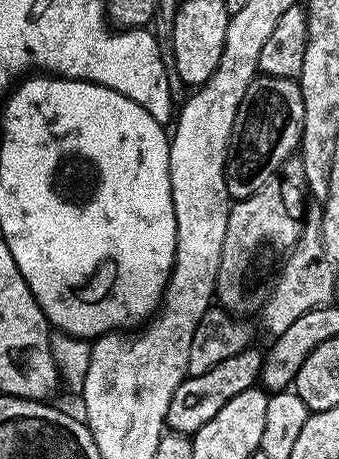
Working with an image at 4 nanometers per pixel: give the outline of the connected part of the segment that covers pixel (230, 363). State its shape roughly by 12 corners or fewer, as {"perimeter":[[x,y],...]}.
{"perimeter":[[250,346],[186,376],[171,394],[168,431],[192,437],[235,394],[258,383]]}

